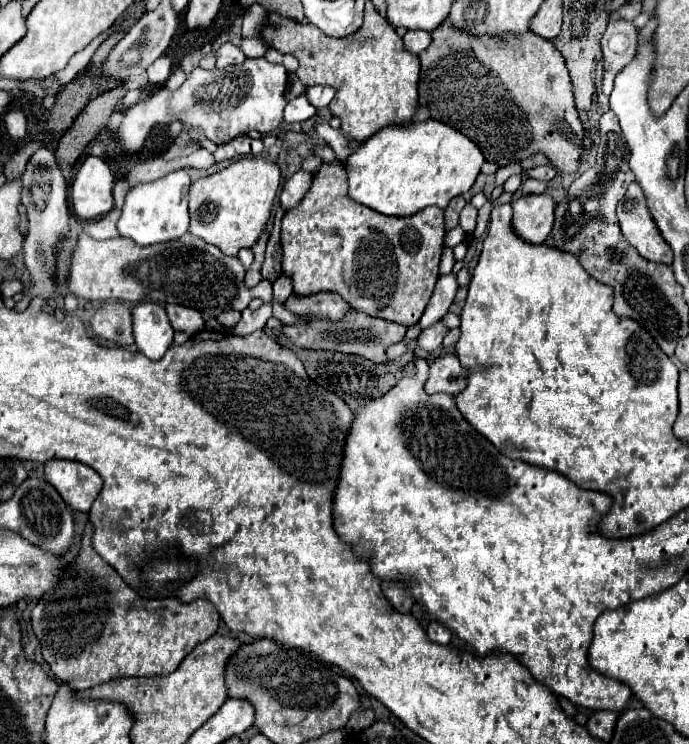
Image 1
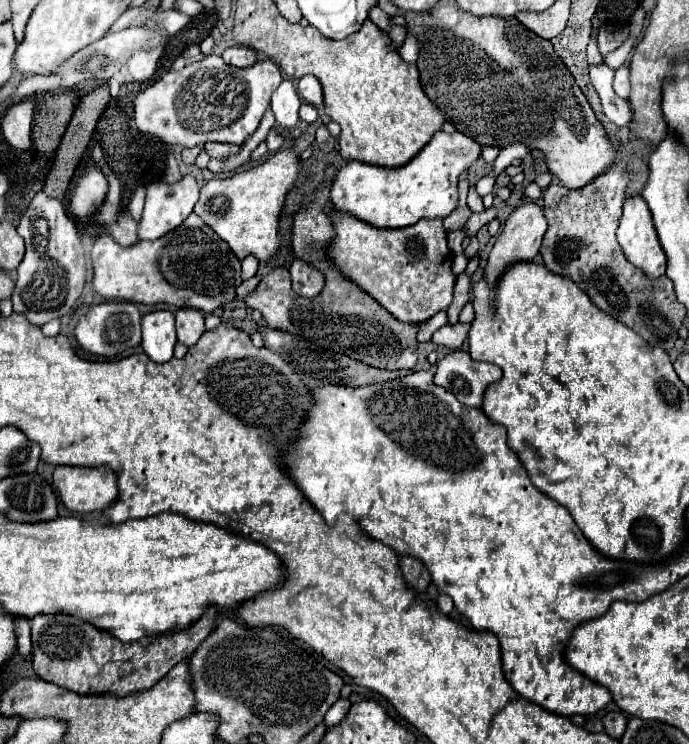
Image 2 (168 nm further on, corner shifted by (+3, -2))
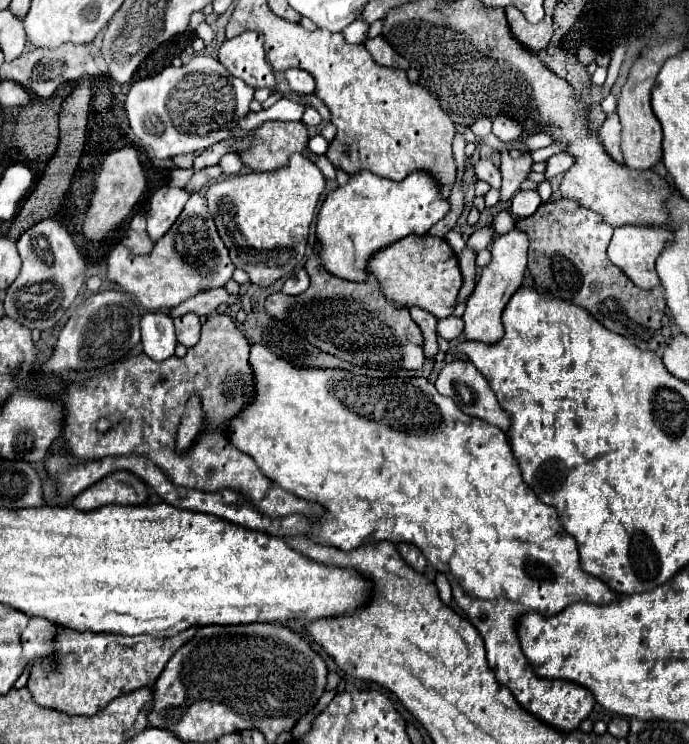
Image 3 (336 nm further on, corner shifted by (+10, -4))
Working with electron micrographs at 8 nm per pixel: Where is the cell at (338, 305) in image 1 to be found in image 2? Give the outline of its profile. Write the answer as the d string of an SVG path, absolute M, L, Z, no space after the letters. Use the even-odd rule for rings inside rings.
M295 258L293 264L291 264L291 280L293 280L293 290L299 294L299 296L305 296L305 298L313 298L317 296L323 286L325 286L325 278L319 270L311 268L309 264L305 264L303 260Z

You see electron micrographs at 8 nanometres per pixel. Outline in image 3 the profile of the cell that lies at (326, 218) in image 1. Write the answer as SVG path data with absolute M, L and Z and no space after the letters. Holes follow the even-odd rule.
M410 234L370 256L368 272L378 280L382 296L402 308L422 308L436 318L448 318L454 312L454 302L462 284L456 254L444 238L430 234Z

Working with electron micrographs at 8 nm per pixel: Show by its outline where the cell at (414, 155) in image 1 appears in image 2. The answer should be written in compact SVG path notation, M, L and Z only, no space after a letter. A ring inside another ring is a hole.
M437 132L431 142L405 166L381 168L363 162L349 162L333 180L329 200L335 210L353 214L361 222L375 228L405 228L421 218L445 218L459 202L457 178L465 168L471 168L481 154L481 146L459 132Z

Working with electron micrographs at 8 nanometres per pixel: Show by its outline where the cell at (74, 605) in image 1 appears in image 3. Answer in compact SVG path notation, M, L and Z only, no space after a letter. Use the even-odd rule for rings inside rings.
M57 625L52 642L54 658L50 662L34 662L26 688L40 706L56 708L66 714L92 716L102 710L110 700L120 694L150 686L158 680L160 672L176 650L186 644L194 634L196 626L170 638L152 636L122 636L118 634L78 633L68 627Z

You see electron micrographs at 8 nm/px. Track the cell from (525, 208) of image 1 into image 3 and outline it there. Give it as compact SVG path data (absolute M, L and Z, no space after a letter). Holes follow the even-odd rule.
M514 226L508 234L496 236L492 242L492 260L482 270L480 280L476 282L476 288L472 296L466 302L464 310L464 336L468 340L480 340L480 342L496 342L502 336L502 320L500 314L510 300L510 296L520 288L526 272L526 254L528 254L530 238L526 232L522 232L518 226Z

